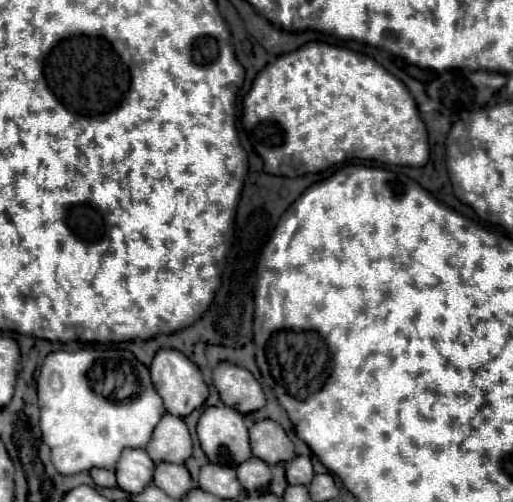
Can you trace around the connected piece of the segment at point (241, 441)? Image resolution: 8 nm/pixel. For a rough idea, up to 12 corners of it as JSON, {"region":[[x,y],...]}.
{"region":[[205,408],[197,438],[209,462],[251,458],[243,414]]}

